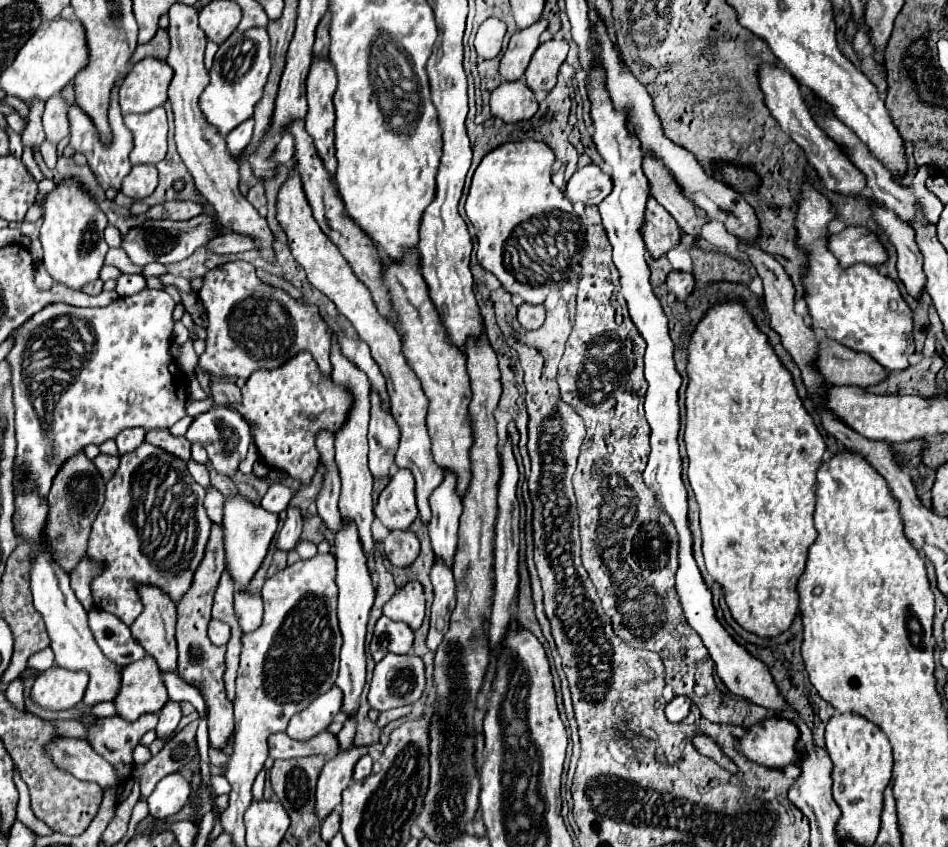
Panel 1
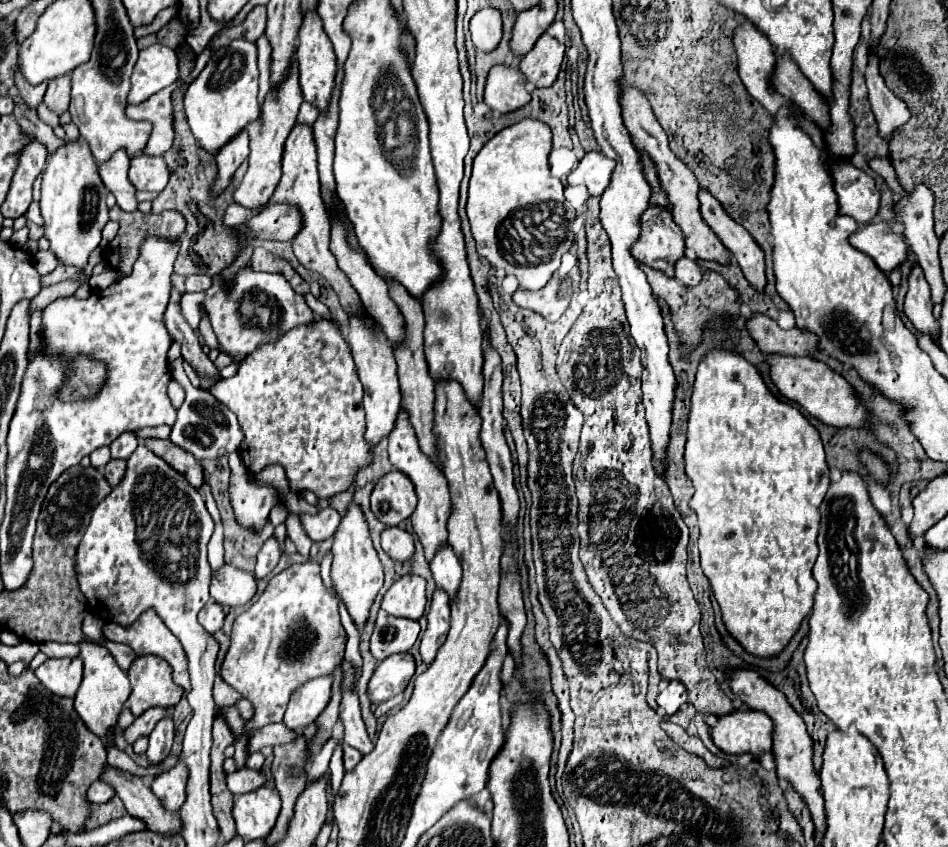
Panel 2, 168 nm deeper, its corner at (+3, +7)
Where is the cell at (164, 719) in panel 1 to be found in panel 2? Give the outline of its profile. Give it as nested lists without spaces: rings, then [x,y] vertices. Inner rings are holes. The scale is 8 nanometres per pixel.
[[[168,716],[168,720],[160,720],[160,724],[156,724],[150,736],[150,746],[146,750],[150,766],[158,766],[166,760],[172,748],[172,738],[174,738],[174,724],[172,724],[172,718]]]

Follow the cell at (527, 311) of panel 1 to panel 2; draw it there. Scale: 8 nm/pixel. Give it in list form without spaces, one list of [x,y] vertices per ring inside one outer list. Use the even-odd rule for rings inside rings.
[[[554,274],[544,288],[536,292],[518,288],[512,298],[518,306],[534,310],[540,316],[548,318],[550,322],[556,322],[564,314],[564,310],[570,306],[570,296],[572,296],[572,280],[560,278],[558,274]]]

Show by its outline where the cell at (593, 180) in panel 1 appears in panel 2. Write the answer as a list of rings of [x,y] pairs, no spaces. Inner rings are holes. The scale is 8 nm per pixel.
[[[586,152],[578,168],[568,176],[568,184],[584,184],[590,196],[602,196],[608,188],[612,168],[612,160],[608,160],[602,152]]]

